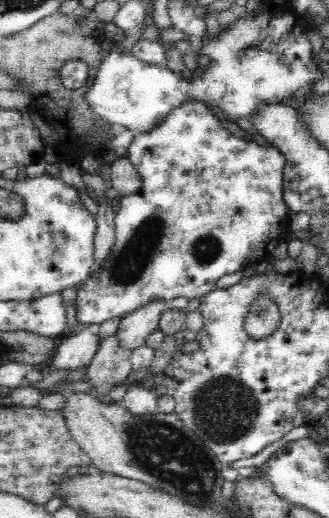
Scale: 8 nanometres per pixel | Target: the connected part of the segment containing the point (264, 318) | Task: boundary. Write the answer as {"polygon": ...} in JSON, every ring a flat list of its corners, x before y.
{"polygon":[[261,296,249,307,244,326,253,339,263,339,279,327,279,321,281,316,278,308,272,303,272,299]]}

